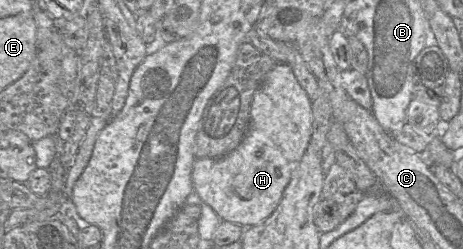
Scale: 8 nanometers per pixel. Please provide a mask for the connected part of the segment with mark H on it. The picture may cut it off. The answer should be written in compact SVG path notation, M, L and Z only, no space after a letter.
M276 64L256 90L250 126L240 145L220 158L196 158L194 190L222 221L242 226L262 223L277 208L312 134L312 104L290 65Z

